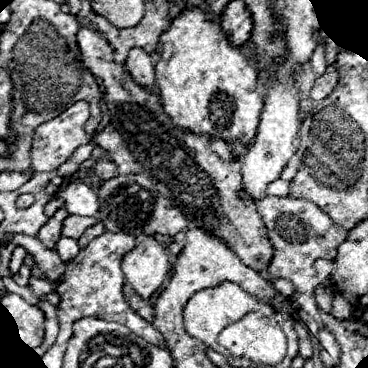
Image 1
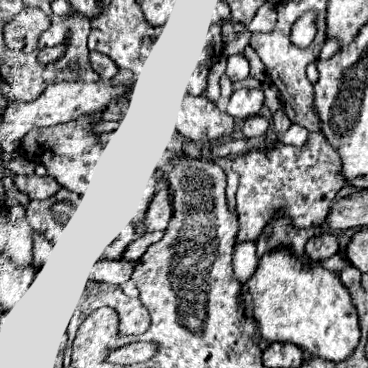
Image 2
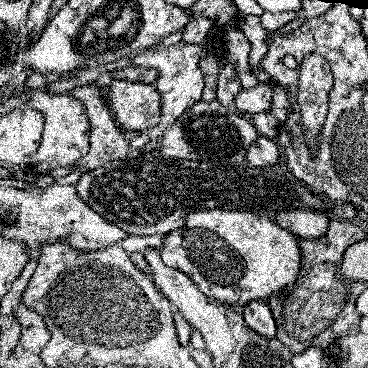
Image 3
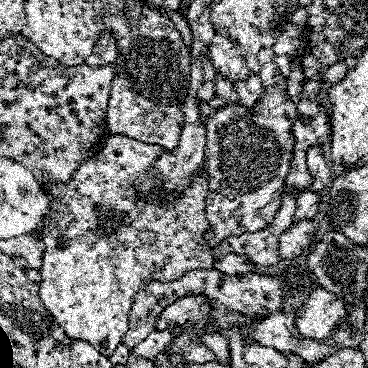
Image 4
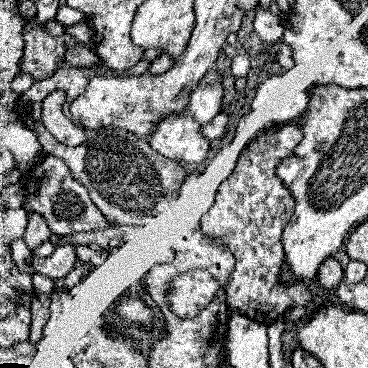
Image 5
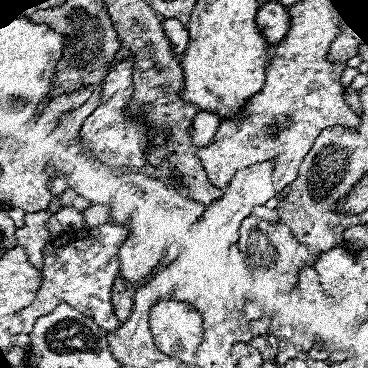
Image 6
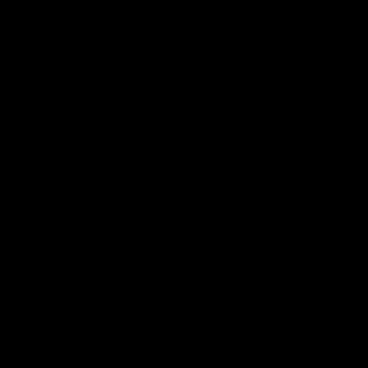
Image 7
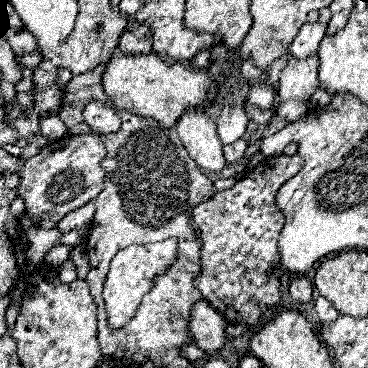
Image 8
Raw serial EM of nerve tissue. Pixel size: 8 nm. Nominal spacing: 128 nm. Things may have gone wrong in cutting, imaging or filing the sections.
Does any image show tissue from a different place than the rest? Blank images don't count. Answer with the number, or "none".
4

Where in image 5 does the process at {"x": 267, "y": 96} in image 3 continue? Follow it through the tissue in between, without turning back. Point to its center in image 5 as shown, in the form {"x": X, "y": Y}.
{"x": 206, "y": 97}

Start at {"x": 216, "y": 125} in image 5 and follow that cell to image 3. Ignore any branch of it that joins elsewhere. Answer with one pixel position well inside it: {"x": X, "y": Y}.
{"x": 264, "y": 155}

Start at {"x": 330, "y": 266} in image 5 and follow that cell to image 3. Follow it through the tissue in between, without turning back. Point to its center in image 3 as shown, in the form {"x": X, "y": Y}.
{"x": 231, "y": 255}

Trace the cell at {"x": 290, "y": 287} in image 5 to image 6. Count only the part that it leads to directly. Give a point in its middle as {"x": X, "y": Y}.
{"x": 117, "y": 140}

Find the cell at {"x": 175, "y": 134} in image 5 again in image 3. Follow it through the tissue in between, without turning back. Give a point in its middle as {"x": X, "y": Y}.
{"x": 136, "y": 106}

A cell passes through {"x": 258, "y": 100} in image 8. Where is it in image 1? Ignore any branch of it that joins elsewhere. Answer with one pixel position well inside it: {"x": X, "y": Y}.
{"x": 67, "y": 247}

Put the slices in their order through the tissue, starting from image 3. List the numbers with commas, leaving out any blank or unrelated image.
3, 1, 6, 2, 8, 5

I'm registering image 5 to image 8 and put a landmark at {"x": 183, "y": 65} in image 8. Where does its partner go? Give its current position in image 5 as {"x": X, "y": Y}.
{"x": 142, "y": 76}

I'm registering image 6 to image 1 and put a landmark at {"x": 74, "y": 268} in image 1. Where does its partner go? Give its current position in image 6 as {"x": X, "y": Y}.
{"x": 70, "y": 242}

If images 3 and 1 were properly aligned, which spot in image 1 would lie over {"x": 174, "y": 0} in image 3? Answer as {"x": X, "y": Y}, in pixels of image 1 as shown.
{"x": 54, "y": 319}

